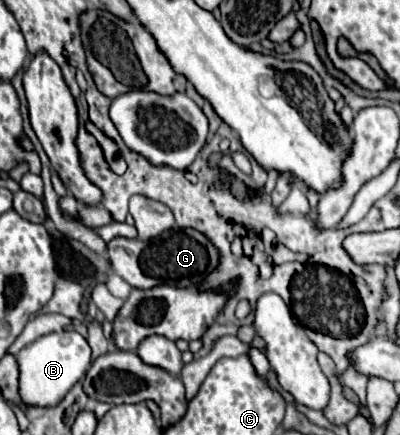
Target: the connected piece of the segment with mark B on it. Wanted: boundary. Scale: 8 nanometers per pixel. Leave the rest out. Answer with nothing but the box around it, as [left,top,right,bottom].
[16,330,90,408]

